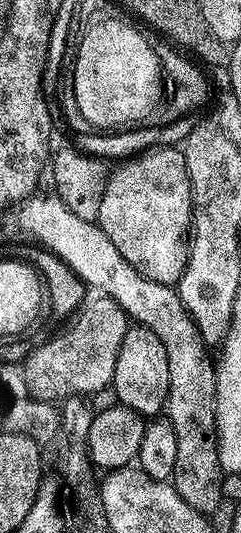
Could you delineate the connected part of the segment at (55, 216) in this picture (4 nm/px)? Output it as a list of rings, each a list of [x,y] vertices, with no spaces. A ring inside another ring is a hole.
[[[31,196],[21,203],[17,211],[18,222],[31,234],[33,241],[43,250],[51,250],[91,291],[111,298],[129,318],[131,323],[156,332],[164,352],[168,356],[168,396],[164,407],[176,432],[176,468],[172,485],[196,512],[207,516],[219,507],[223,500],[222,480],[224,473],[218,455],[218,434],[214,418],[216,400],[215,359],[211,347],[207,346],[200,328],[184,308],[177,289],[173,286],[156,284],[148,280],[124,256],[98,226],[97,221],[80,220],[56,196]],[[211,354],[211,356],[210,356]]]

